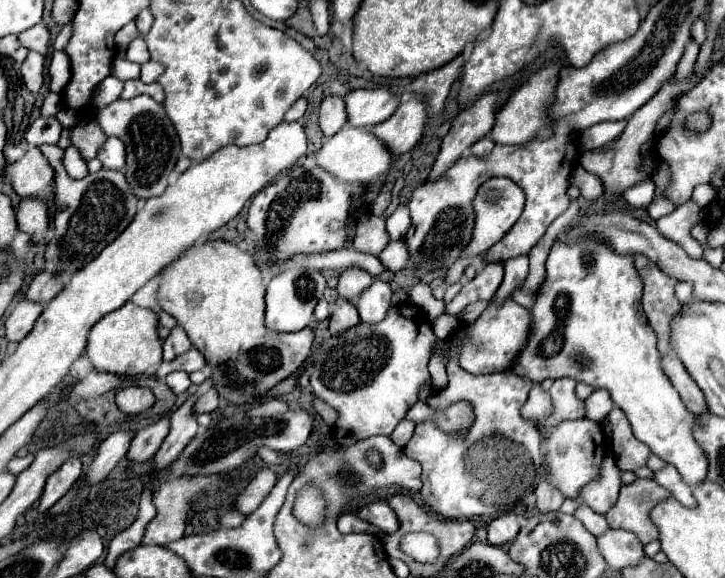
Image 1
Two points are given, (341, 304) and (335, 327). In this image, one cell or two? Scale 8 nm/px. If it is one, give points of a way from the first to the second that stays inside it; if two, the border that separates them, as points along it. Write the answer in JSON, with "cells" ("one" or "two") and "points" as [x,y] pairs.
{"cells":"one","points":[[344,317]]}

